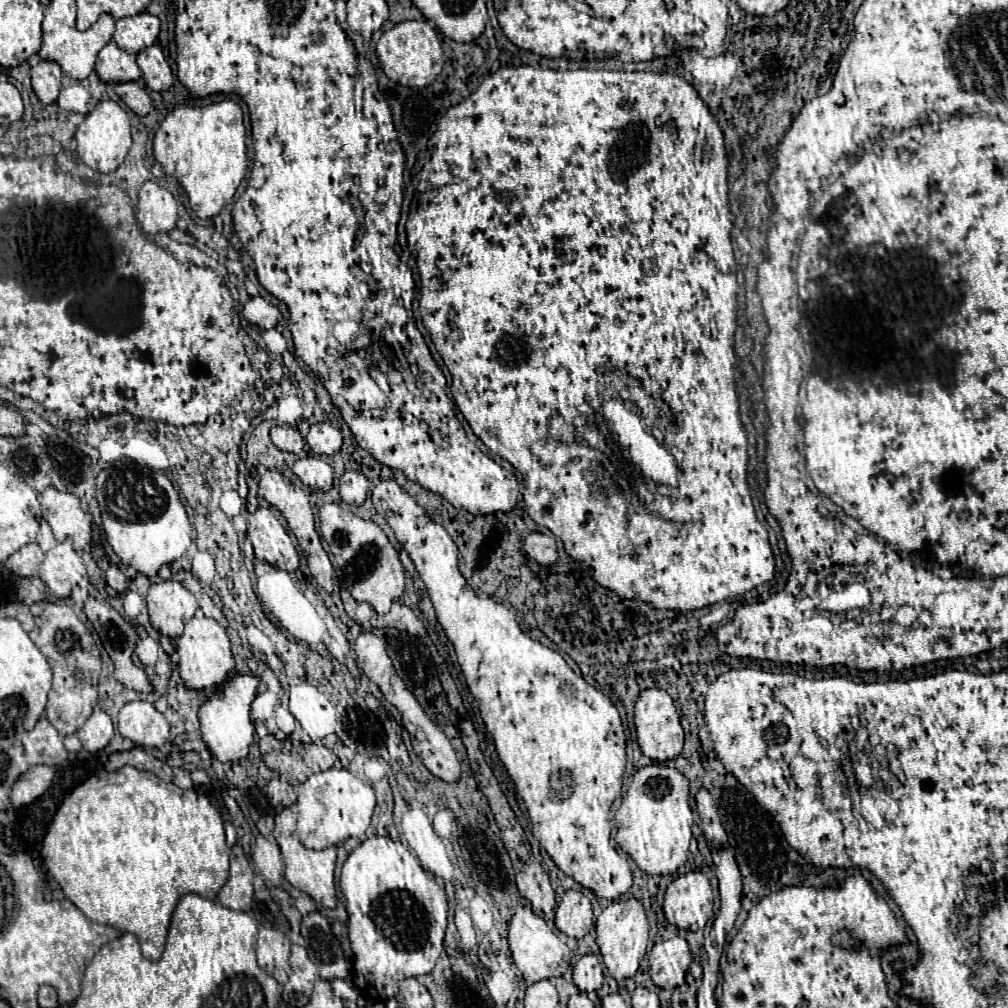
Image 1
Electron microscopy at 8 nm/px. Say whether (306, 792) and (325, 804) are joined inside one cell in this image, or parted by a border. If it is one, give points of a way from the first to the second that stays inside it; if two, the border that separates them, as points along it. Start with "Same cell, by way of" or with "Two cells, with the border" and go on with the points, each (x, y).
Same cell, by way of (320, 796)

